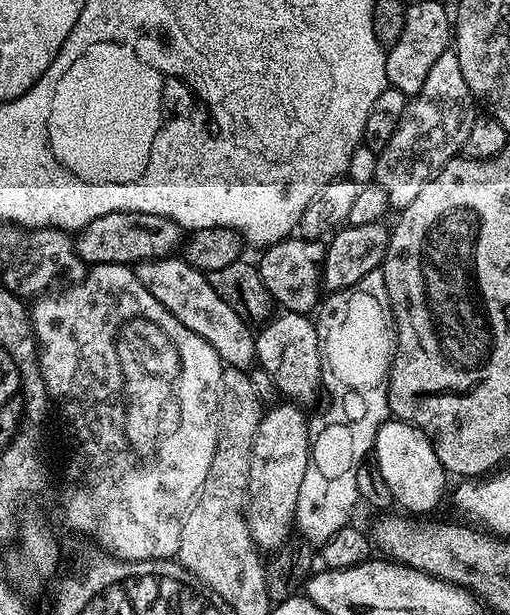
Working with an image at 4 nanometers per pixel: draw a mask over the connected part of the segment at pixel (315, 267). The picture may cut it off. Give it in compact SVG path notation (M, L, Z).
M290 236L260 251L261 262L256 263L257 271L267 292L271 292L274 303L282 311L309 316L318 309L323 294L321 265L325 263L325 247L324 241L315 238Z

